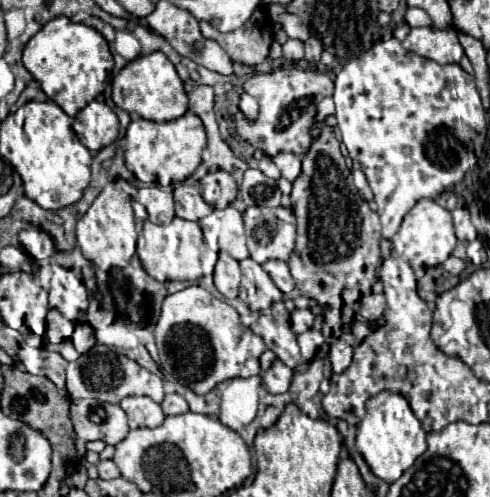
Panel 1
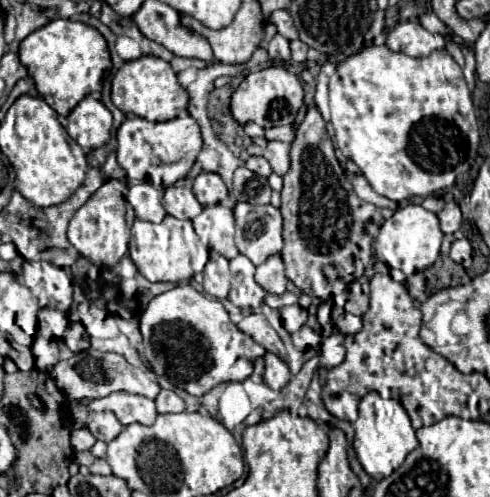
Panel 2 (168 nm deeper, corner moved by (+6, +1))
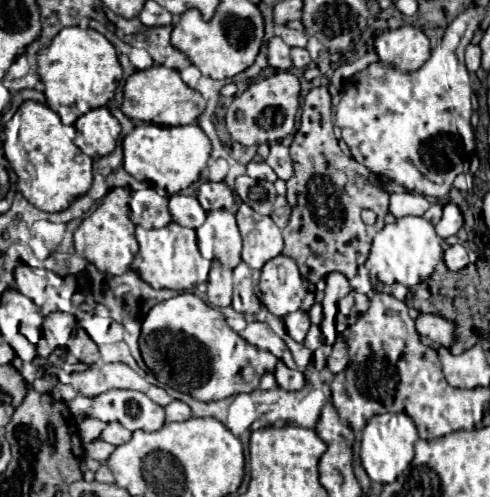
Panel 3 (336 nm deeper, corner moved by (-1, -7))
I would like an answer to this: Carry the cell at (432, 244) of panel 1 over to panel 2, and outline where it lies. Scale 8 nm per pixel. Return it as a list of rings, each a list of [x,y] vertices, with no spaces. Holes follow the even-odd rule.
[[[407,204],[395,210],[395,214],[383,222],[375,238],[375,254],[379,262],[387,264],[389,268],[399,268],[405,276],[409,276],[411,272],[423,272],[437,260],[441,240],[443,232],[439,228],[437,214],[425,210],[419,204]]]

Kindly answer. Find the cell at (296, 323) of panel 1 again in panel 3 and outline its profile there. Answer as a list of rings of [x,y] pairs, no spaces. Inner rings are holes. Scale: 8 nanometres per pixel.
[[[298,310],[296,314],[288,314],[284,316],[284,324],[286,324],[286,332],[296,340],[296,342],[302,342],[308,334],[308,328],[310,328],[310,318],[308,318],[308,312],[304,310]]]

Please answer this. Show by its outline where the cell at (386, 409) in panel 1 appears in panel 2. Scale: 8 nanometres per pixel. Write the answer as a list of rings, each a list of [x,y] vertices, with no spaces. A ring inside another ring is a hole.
[[[371,392],[369,396],[365,396],[359,404],[359,418],[353,424],[355,428],[355,452],[357,458],[363,466],[363,470],[375,478],[387,478],[393,470],[397,470],[403,460],[407,458],[407,454],[417,448],[417,438],[415,438],[415,430],[411,426],[411,420],[405,412],[405,408],[401,408],[401,404],[397,400],[383,400],[381,396],[377,396],[377,392]]]

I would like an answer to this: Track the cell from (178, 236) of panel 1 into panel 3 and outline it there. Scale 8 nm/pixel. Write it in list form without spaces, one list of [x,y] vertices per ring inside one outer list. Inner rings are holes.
[[[170,222],[164,228],[158,228],[158,230],[136,228],[136,240],[140,244],[138,274],[152,288],[156,288],[156,290],[158,288],[172,288],[172,290],[178,290],[178,292],[186,292],[186,290],[192,290],[196,284],[208,279],[214,258],[204,256],[198,250],[196,232],[192,228],[178,226],[176,222]]]

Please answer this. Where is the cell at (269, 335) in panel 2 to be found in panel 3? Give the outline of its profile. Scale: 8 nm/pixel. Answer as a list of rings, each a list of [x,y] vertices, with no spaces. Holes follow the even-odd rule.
[[[252,322],[252,324],[248,324],[248,326],[240,332],[240,336],[242,336],[248,344],[252,344],[252,346],[272,352],[276,358],[282,358],[282,354],[284,354],[284,352],[280,352],[282,346],[284,346],[284,350],[286,350],[286,344],[282,342],[282,338],[278,338],[278,336],[270,330],[270,326],[268,326],[268,324],[262,324],[262,322]]]

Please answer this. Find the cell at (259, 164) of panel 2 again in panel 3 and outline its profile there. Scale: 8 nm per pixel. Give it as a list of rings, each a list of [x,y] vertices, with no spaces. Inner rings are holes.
[[[250,162],[248,164],[248,176],[256,178],[256,180],[268,180],[268,182],[276,182],[278,180],[274,170],[266,162]]]

